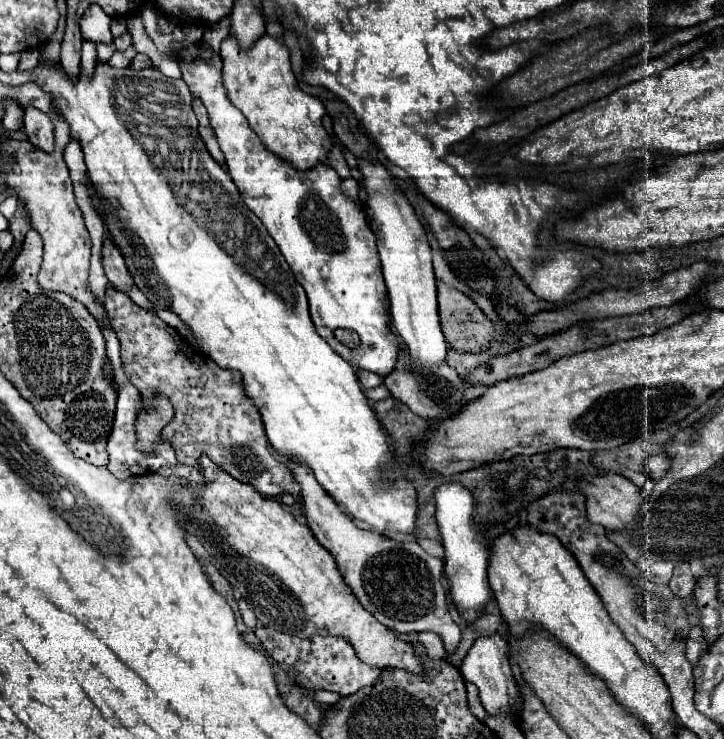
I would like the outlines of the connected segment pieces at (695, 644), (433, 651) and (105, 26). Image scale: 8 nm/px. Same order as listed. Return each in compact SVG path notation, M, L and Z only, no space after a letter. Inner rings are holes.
M686 641L686 659L696 665L696 661L700 661L700 655L706 651L706 645L702 641Z
M418 633L416 641L424 645L430 659L442 659L444 657L444 643L436 633Z
M96 3L84 11L82 21L80 21L80 31L82 37L92 41L92 43L106 43L112 45L112 33L110 33L110 15L100 11Z

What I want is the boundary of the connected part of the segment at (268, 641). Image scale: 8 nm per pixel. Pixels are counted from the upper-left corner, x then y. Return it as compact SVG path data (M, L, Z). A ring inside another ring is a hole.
M256 627L254 633L264 645L268 657L272 657L280 667L294 669L298 673L296 685L304 689L324 689L324 691L334 691L340 697L346 697L366 685L372 685L380 675L380 669L368 667L356 657L352 645L342 637L312 635L308 639L300 639L300 637L284 635L266 627Z

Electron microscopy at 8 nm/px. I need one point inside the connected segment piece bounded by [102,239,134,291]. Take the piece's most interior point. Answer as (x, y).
(112, 261)

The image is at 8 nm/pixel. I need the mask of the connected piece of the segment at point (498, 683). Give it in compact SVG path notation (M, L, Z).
M500 633L476 639L460 667L460 673L466 681L470 681L478 687L480 701L488 715L492 715L492 717L502 715L502 717L512 719L514 723L520 723L520 711L522 711L520 687L518 687L518 681L514 679L512 665L508 663L508 641Z

